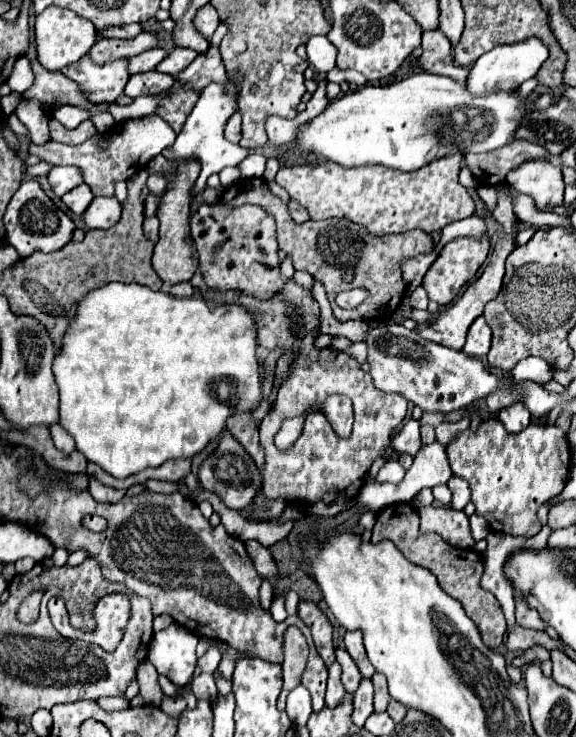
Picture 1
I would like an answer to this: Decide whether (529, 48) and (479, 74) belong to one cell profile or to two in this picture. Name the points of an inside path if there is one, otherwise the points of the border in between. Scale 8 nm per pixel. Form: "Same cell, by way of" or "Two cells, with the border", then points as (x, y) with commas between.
Same cell, by way of (504, 61)

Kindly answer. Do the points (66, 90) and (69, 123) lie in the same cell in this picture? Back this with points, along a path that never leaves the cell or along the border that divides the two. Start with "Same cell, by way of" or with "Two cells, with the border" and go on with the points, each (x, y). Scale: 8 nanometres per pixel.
Two cells, with the border (61, 104), (73, 105), (76, 107), (82, 107), (82, 109), (94, 110)

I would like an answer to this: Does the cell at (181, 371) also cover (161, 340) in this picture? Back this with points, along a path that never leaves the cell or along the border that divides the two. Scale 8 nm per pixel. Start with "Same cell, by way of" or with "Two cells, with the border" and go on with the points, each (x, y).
Same cell, by way of (176, 356)

